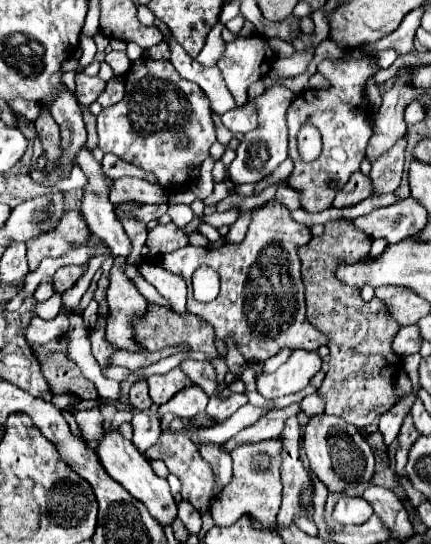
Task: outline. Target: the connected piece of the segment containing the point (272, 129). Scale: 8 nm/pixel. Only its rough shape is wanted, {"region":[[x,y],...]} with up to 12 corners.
{"region":[[283,85],[253,99],[259,127],[229,167],[235,185],[263,179],[287,159]]}

